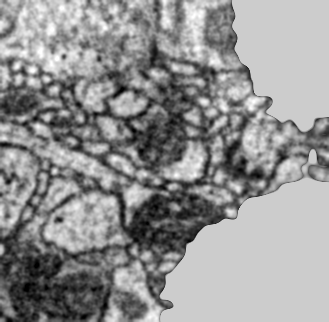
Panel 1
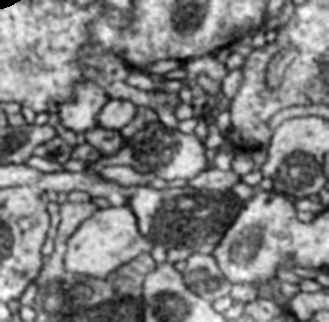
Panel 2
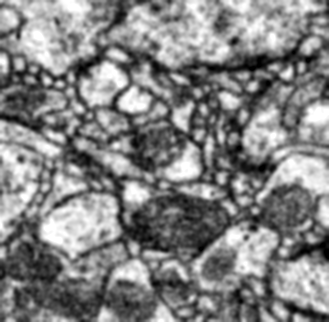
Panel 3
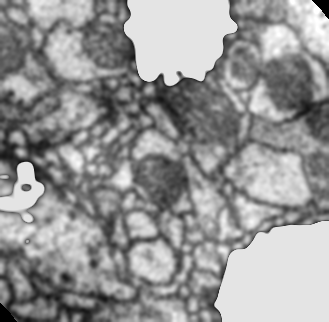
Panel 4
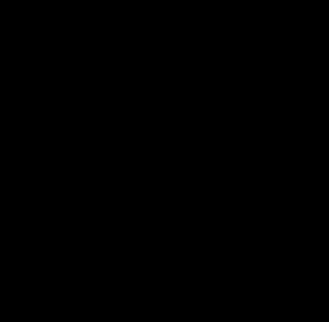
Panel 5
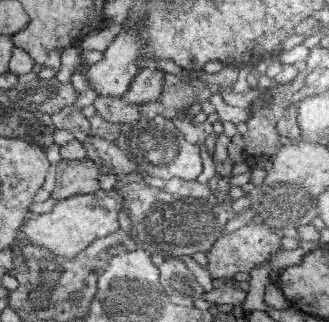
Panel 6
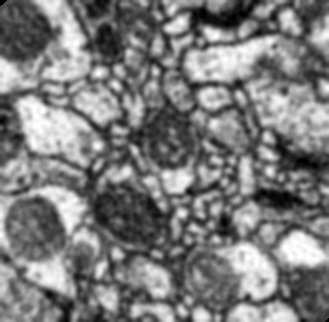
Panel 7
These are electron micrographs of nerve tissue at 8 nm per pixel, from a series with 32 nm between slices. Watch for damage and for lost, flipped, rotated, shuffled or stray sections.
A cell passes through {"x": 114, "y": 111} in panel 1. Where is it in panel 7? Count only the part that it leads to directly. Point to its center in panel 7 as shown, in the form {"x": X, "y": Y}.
{"x": 213, "y": 97}

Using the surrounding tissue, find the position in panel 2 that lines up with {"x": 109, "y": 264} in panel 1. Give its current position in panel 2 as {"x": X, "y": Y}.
{"x": 139, "y": 275}

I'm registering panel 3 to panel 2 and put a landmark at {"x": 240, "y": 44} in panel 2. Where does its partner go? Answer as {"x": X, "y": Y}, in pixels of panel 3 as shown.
{"x": 269, "y": 69}

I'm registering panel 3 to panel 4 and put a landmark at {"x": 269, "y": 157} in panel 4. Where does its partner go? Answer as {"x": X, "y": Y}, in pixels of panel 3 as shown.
{"x": 92, "y": 237}

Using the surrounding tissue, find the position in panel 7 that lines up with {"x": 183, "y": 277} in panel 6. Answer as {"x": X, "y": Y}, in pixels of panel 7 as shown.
{"x": 88, "y": 250}

